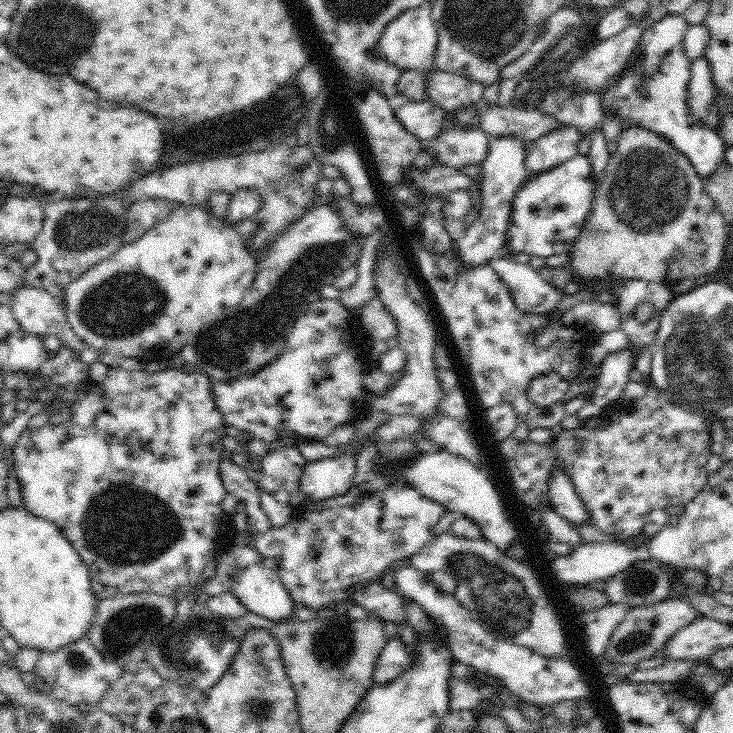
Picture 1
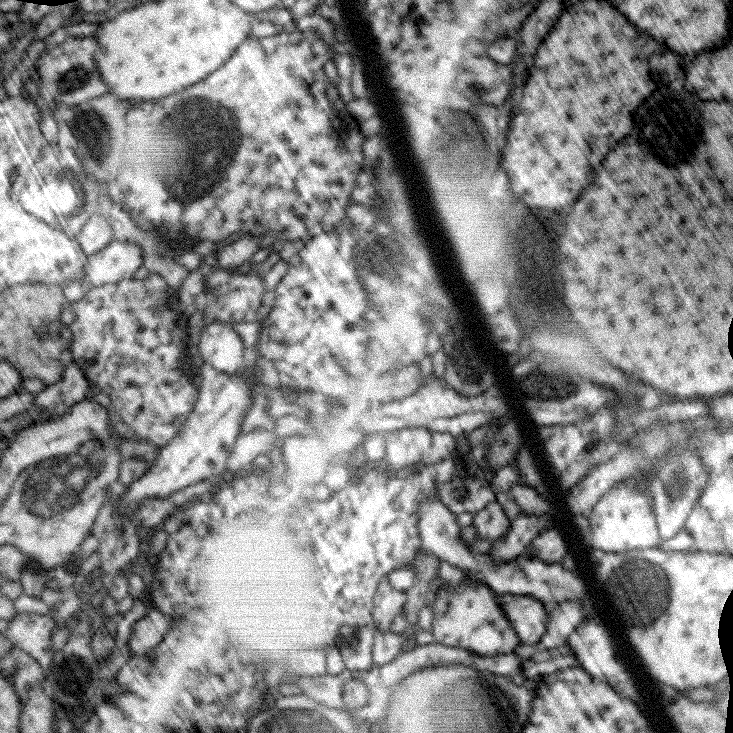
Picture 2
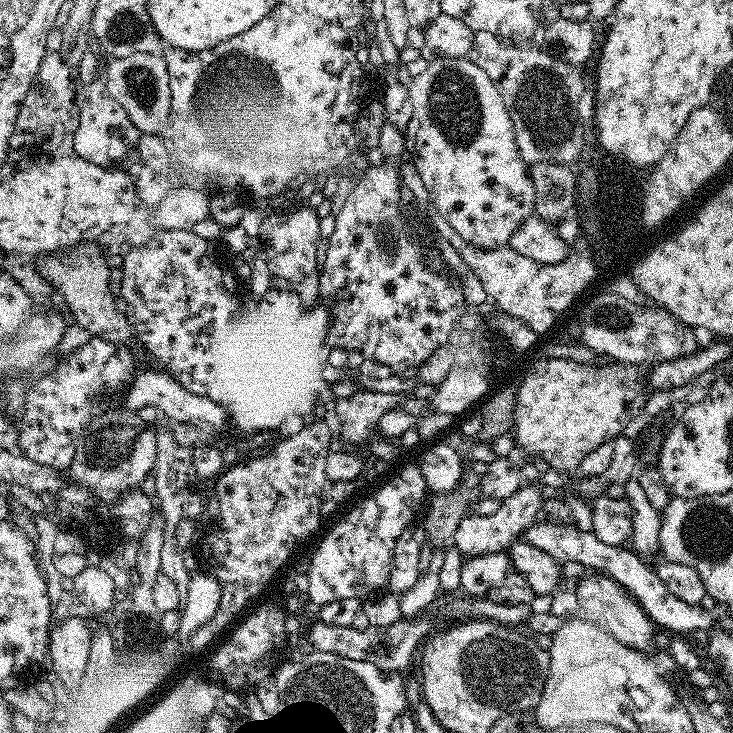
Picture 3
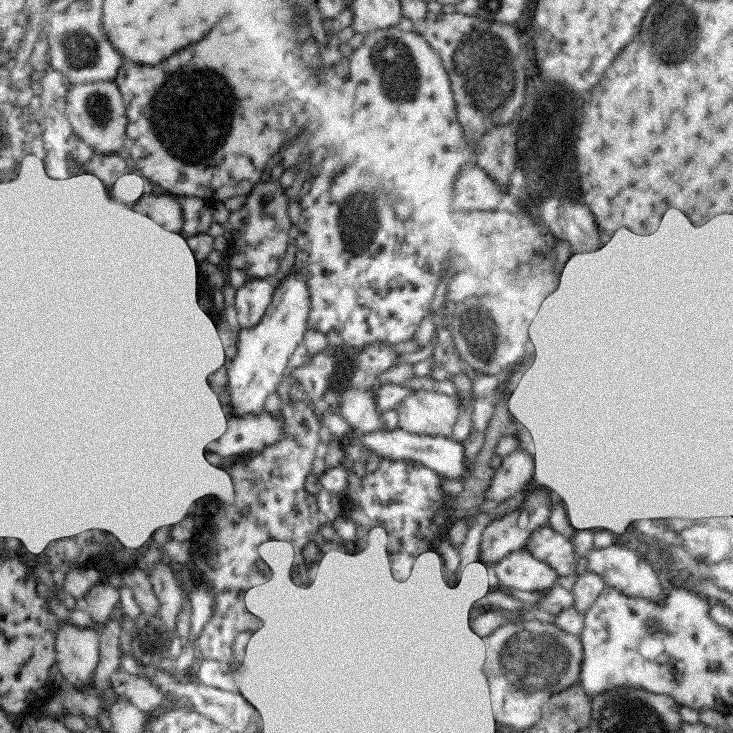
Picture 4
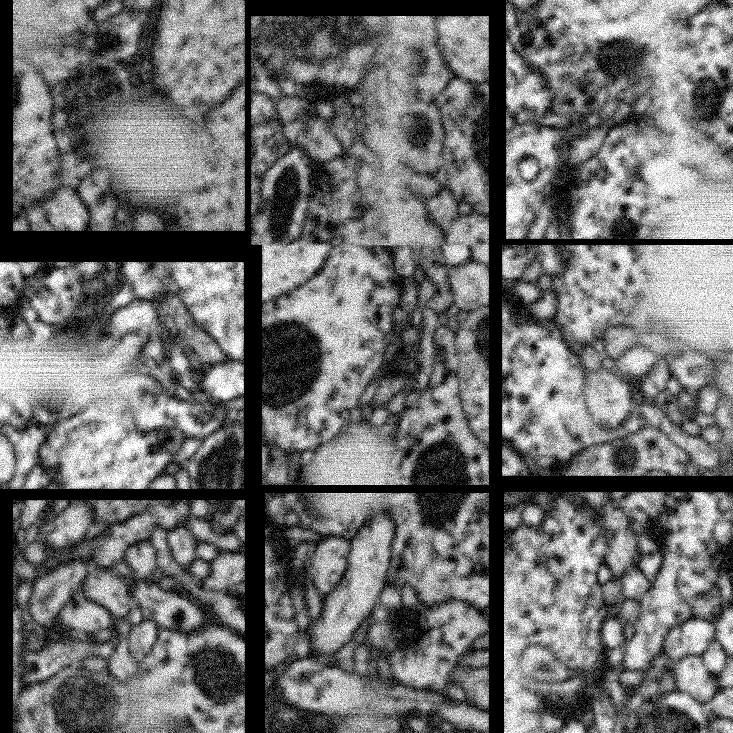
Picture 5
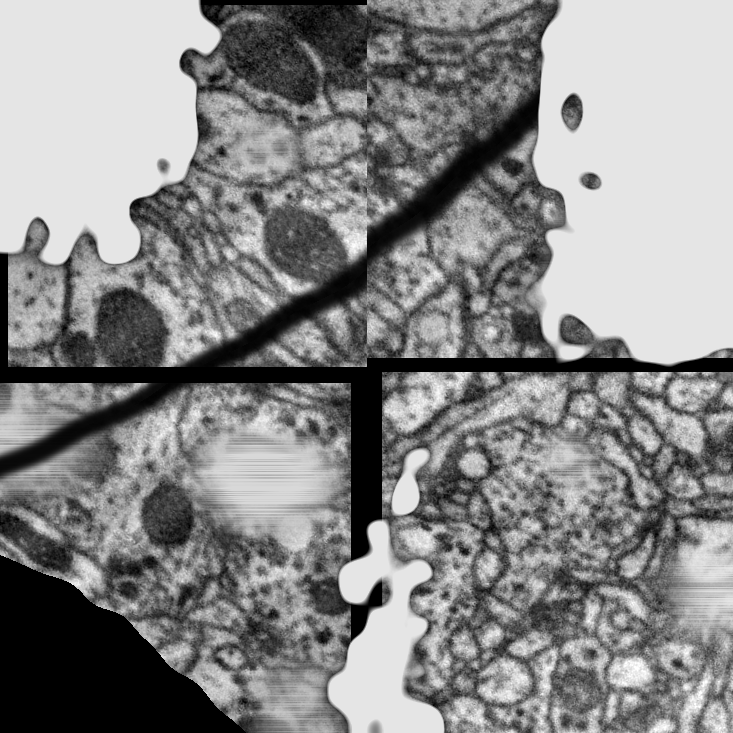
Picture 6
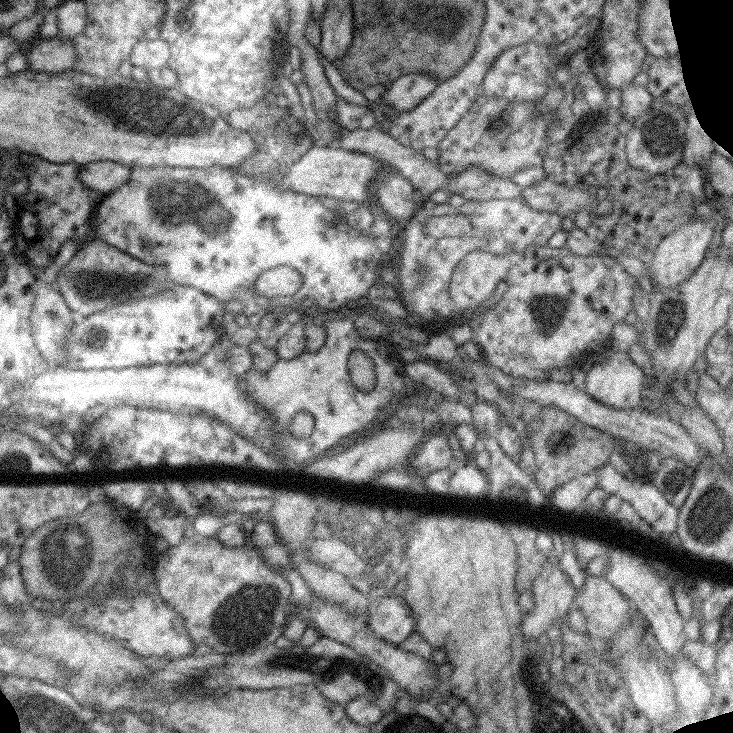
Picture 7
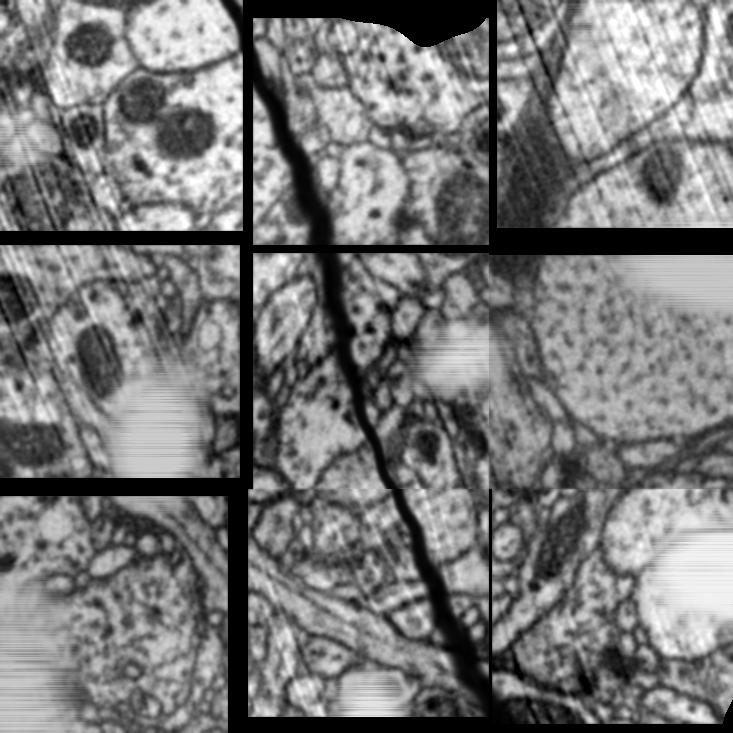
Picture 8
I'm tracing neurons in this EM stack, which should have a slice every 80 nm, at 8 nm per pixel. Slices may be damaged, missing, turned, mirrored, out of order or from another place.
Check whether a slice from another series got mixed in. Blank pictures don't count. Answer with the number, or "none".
7

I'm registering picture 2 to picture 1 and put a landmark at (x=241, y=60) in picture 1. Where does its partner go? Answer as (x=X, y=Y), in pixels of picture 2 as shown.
(x=623, y=292)

